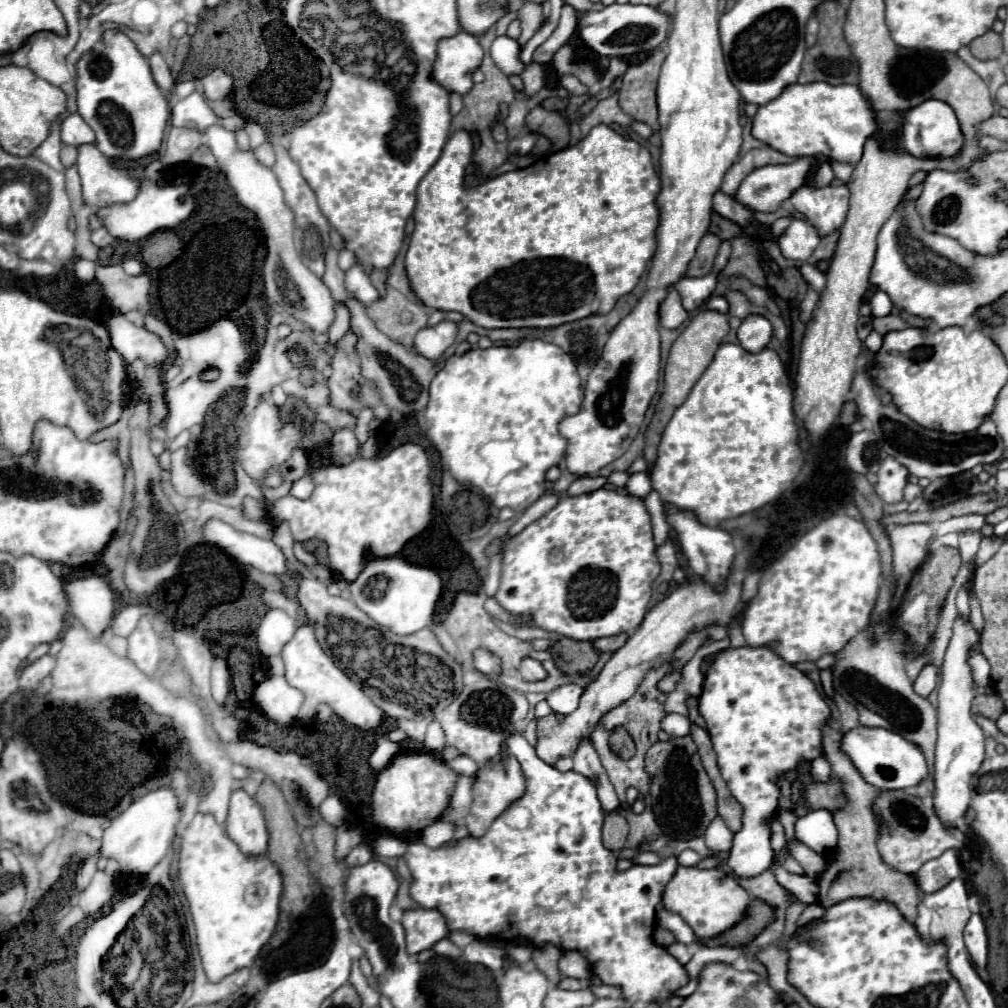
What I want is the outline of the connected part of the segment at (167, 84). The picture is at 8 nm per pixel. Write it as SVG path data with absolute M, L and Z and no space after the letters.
M153 52L149 56L149 66L151 66L153 78L155 78L155 82L159 84L161 90L169 90L175 84L173 76L171 76L171 70L169 70L169 66L167 66L167 62L165 62L161 52Z

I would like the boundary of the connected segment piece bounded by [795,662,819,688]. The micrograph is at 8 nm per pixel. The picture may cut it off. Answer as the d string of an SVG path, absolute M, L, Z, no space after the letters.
M801 662L801 664L797 664L795 668L801 670L801 672L803 672L811 682L815 682L817 688L819 688L819 670L817 670L817 666L815 666L813 662Z

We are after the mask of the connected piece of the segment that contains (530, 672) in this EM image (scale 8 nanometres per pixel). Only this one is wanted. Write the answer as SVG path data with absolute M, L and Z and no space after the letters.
M525 658L525 660L519 664L519 672L523 674L525 680L541 680L541 678L547 676L545 670L543 670L543 666L541 666L541 662L537 662L537 660L533 660L533 658Z

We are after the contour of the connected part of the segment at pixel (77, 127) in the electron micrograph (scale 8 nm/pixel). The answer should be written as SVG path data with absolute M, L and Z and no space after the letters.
M73 112L61 122L61 140L73 146L79 146L81 142L93 142L93 130L89 130L87 122L77 112Z

